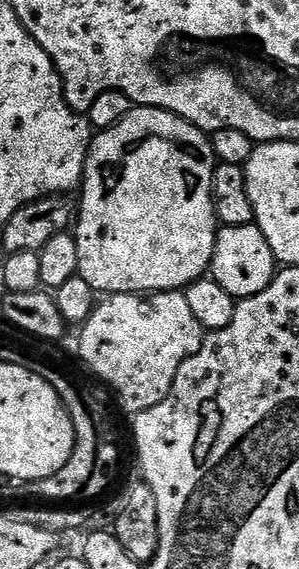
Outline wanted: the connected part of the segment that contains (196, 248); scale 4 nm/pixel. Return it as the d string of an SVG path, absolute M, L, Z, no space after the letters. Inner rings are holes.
M132 106L125 117L121 117L121 121L117 121L117 125L100 130L98 134L92 138L90 147L87 148L87 164L83 166L83 182L81 184L81 192L83 191L83 200L77 203L77 222L73 227L75 244L77 245L77 261L79 262L79 270L77 272L85 281L89 281L89 285L97 293L104 296L109 295L141 295L144 293L154 293L156 291L183 291L191 283L195 283L198 279L204 278L208 274L211 266L211 258L215 252L215 237L217 234L217 220L215 217L215 202L211 194L213 193L213 173L217 166L215 150L211 147L210 138L200 127L194 127L189 121L185 121L180 115L174 115L172 111L162 111L159 107L141 107Z

